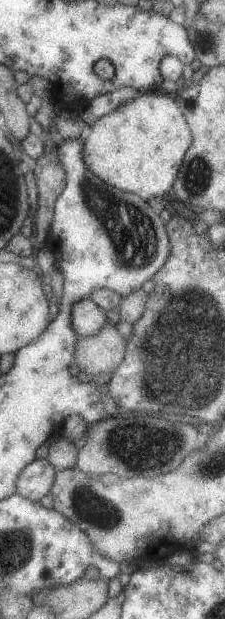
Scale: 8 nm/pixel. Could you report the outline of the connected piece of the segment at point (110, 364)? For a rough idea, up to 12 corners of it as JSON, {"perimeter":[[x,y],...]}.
{"perimeter":[[111,322],[78,339],[79,369],[114,374],[128,340]]}

